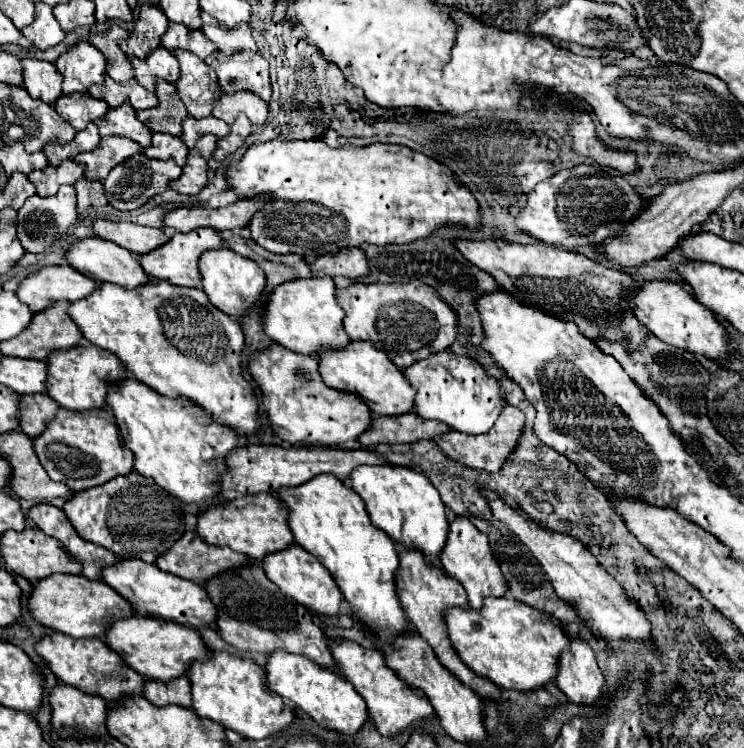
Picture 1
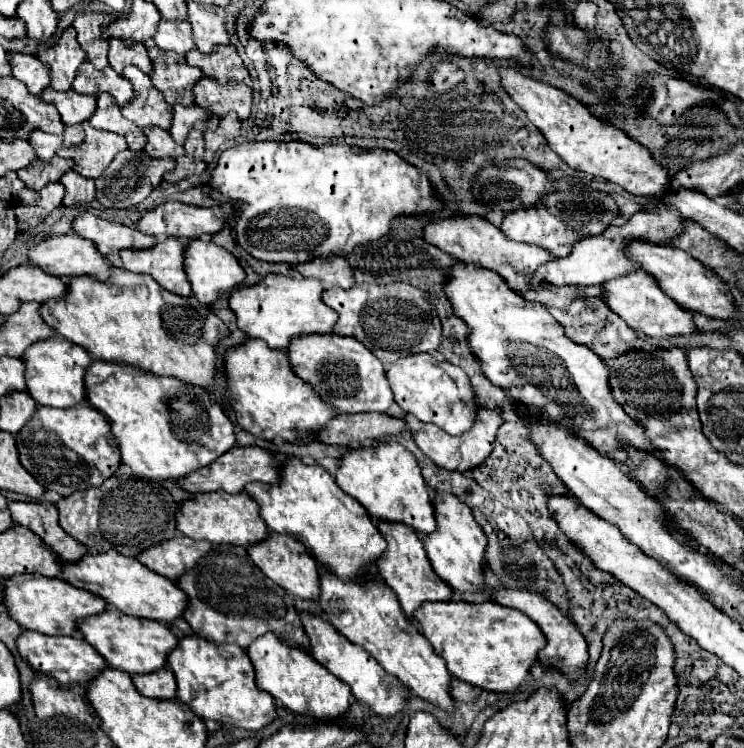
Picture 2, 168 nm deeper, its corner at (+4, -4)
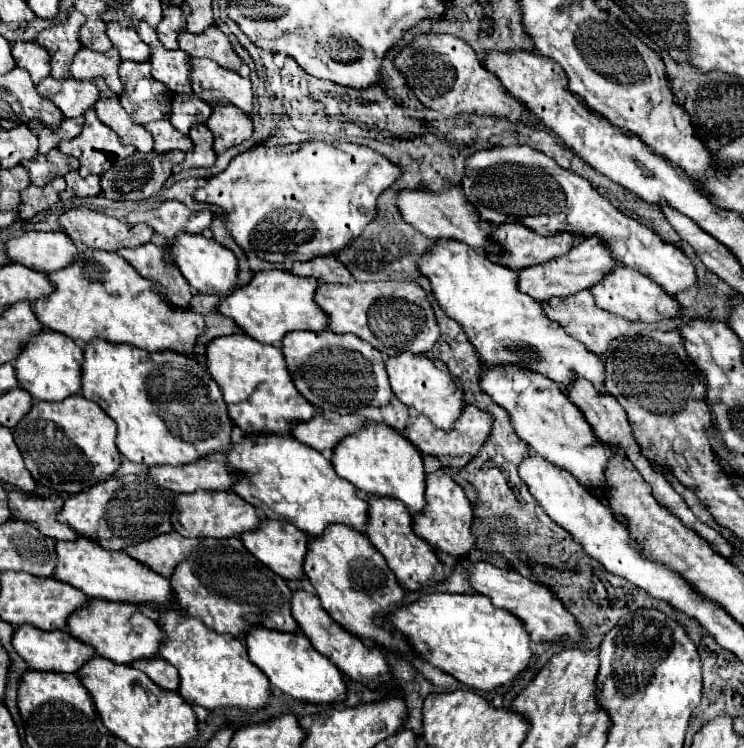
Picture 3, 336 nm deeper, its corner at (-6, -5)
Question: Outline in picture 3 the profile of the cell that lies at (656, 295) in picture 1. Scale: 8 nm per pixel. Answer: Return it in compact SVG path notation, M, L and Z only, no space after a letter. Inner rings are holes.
M619 265L607 277L603 277L597 285L591 287L595 303L615 315L621 315L627 321L643 321L643 323L663 323L679 317L679 301L667 295L655 281L645 277L643 273Z

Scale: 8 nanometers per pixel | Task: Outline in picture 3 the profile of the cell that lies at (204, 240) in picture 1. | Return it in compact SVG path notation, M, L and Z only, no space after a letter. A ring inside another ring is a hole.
M147 243L135 249L119 249L117 253L131 267L135 267L141 277L155 281L155 285L171 305L187 309L193 299L193 291L187 285L187 279L181 275L179 267L175 267L175 263L167 259L169 251L169 245Z

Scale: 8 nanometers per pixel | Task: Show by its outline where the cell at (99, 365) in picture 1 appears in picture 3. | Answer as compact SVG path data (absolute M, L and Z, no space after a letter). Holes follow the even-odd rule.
M43 331L39 337L31 339L23 353L15 359L15 371L17 379L37 401L63 401L71 395L81 393L81 363L83 363L83 349L71 341L69 337L63 337L63 333L55 331Z

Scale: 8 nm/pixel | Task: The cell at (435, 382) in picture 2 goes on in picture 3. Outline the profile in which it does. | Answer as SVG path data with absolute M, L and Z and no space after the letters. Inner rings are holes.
M401 353L397 357L391 357L387 361L387 373L391 381L391 389L395 397L405 403L407 407L415 409L417 413L429 417L429 421L439 429L453 429L455 421L463 413L463 389L459 387L459 381L451 377L449 369L443 365L437 367L431 357L427 355L415 355L415 353Z

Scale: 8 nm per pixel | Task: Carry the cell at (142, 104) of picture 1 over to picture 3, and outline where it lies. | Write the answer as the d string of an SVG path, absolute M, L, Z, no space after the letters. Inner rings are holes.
M81 47L73 59L71 75L77 81L81 79L81 81L91 81L91 83L95 83L97 79L105 79L109 89L121 95L123 83L119 81L119 75L117 75L119 63L121 59L119 59L117 49L109 49L107 53L97 53L87 47Z

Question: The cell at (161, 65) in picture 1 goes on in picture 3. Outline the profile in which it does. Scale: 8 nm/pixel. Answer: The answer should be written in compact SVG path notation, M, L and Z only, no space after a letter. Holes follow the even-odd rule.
M109 23L107 35L109 35L113 47L117 47L123 61L137 61L137 63L149 61L149 45L139 39L135 29Z

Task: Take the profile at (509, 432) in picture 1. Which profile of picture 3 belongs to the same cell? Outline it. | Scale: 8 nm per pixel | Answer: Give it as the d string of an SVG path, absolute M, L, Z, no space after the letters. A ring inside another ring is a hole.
M465 405L463 415L459 417L459 421L455 423L455 427L451 431L443 431L443 429L433 427L431 421L427 421L427 417L423 417L423 415L411 417L407 421L407 439L423 455L437 457L443 467L463 469L467 465L467 461L471 461L471 457L475 457L475 453L479 453L479 449L483 447L483 441L487 441L487 437L491 435L491 429L493 429L493 417L491 417L491 413L481 411L475 405Z

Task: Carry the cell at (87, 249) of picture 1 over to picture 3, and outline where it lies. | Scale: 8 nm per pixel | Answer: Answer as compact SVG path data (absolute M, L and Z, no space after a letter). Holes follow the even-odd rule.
M31 231L11 239L7 243L7 253L15 263L21 263L35 271L53 273L75 263L81 255L81 249L63 231Z

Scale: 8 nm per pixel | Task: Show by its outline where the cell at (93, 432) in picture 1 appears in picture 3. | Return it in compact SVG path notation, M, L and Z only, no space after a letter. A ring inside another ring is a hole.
M83 395L67 397L59 403L37 401L27 417L13 429L15 443L25 459L27 469L41 487L63 495L75 495L91 489L111 477L121 465L121 453L115 445L117 425Z

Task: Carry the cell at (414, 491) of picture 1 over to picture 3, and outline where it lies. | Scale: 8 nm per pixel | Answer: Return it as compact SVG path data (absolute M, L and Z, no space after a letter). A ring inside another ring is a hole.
M369 423L359 433L353 433L335 447L335 459L331 461L337 475L347 479L365 495L391 497L405 503L409 513L421 513L427 507L425 501L425 471L423 459L415 445L407 441L401 433L393 431L385 423Z

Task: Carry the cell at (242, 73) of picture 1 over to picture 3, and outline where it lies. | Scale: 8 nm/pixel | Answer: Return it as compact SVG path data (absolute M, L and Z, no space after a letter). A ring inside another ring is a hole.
M217 27L207 29L207 33L201 33L201 35L183 31L179 35L179 47L189 57L207 57L207 59L217 61L225 69L233 69L241 77L249 77L249 67L235 53L229 37L223 31L219 31Z

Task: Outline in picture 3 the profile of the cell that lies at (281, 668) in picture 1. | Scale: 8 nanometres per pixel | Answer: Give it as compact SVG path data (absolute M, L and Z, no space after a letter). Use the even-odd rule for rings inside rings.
M263 627L249 629L247 637L249 659L269 677L271 685L291 695L293 699L325 705L325 703L343 703L347 697L347 683L343 673L319 651L313 649L311 641L301 633L279 633Z

